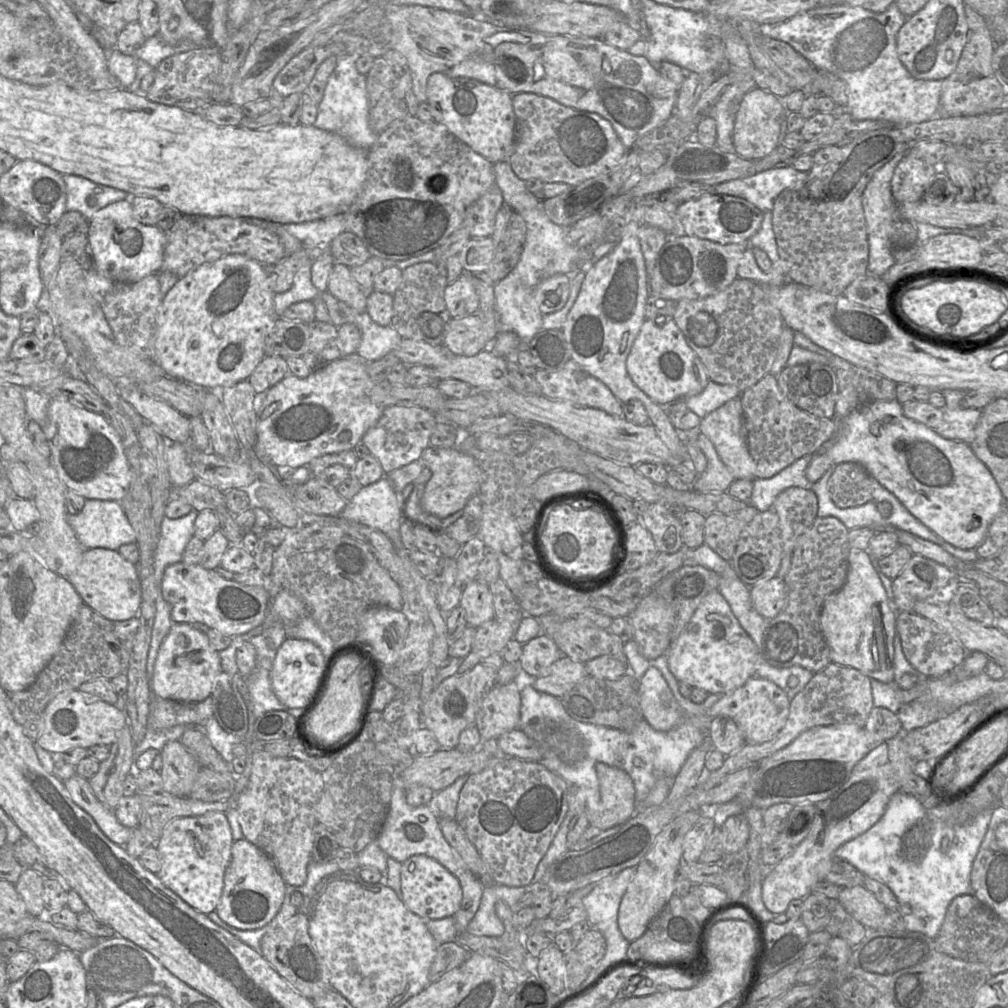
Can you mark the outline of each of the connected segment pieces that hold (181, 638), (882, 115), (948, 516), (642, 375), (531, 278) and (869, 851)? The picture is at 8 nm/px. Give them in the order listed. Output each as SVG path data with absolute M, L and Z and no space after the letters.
M173 623L158 651L152 691L157 698L183 703L201 702L211 696L214 681L221 671L219 652L211 646L207 634L191 623Z
M892 3L884 12L876 13L859 6L836 4L813 8L779 24L763 28L763 35L786 42L817 69L826 70L842 79L848 89L845 110L858 120L877 120L894 126L905 126L931 120L940 113L943 80L914 78L901 62L897 52L897 34L907 17Z
M896 400L875 401L865 404L836 422L833 437L824 443L824 453L813 455L805 476L811 483L837 464L855 462L862 465L870 476L889 490L920 522L947 543L964 550L975 550L985 539L988 527L1003 509L1005 499L988 468L976 457L969 444L948 440L933 429L907 418L902 404Z
M646 318L632 345L626 359L627 372L634 384L641 389L652 401L660 405L674 403L687 397L695 396L703 391L709 382L706 370L694 351L688 346L681 330L673 318L666 318L663 325L657 324L657 319Z
M499 161L493 164L495 186L501 191L504 203L516 211L524 219L527 227L526 240L519 260L512 271L502 280L493 285L494 310L498 317L498 333L514 332L519 337L522 346L540 331L543 331L542 313L534 299L534 290L537 285L556 274L576 274L586 272L592 262L593 247L575 248L566 242L567 229L553 223L543 206L543 201L534 196L526 188L525 181L521 180L512 170L508 162Z
M899 791L892 796L883 817L871 829L835 851L836 857L849 862L866 877L882 882L893 891L899 902L898 911L903 917L906 931L919 932L935 939L952 900L960 895L973 894L971 870L991 822L994 808L981 811L965 823L951 823L950 817L961 809L957 805L965 800L964 798L952 805L938 805L926 809L914 796Z

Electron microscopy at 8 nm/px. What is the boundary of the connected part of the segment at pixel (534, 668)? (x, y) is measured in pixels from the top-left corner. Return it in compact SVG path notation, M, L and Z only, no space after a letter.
M540 634L523 644L518 667L523 677L537 678L561 656L556 644L545 634Z

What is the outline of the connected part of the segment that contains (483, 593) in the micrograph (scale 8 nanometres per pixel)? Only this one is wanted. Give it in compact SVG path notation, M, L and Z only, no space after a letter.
M473 580L463 587L460 604L467 624L477 628L495 619L493 597L487 584Z

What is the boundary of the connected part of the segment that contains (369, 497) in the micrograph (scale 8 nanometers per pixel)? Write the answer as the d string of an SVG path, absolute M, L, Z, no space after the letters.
M387 476L364 486L347 502L339 516L352 522L380 530L393 545L401 547L401 527L404 502Z

